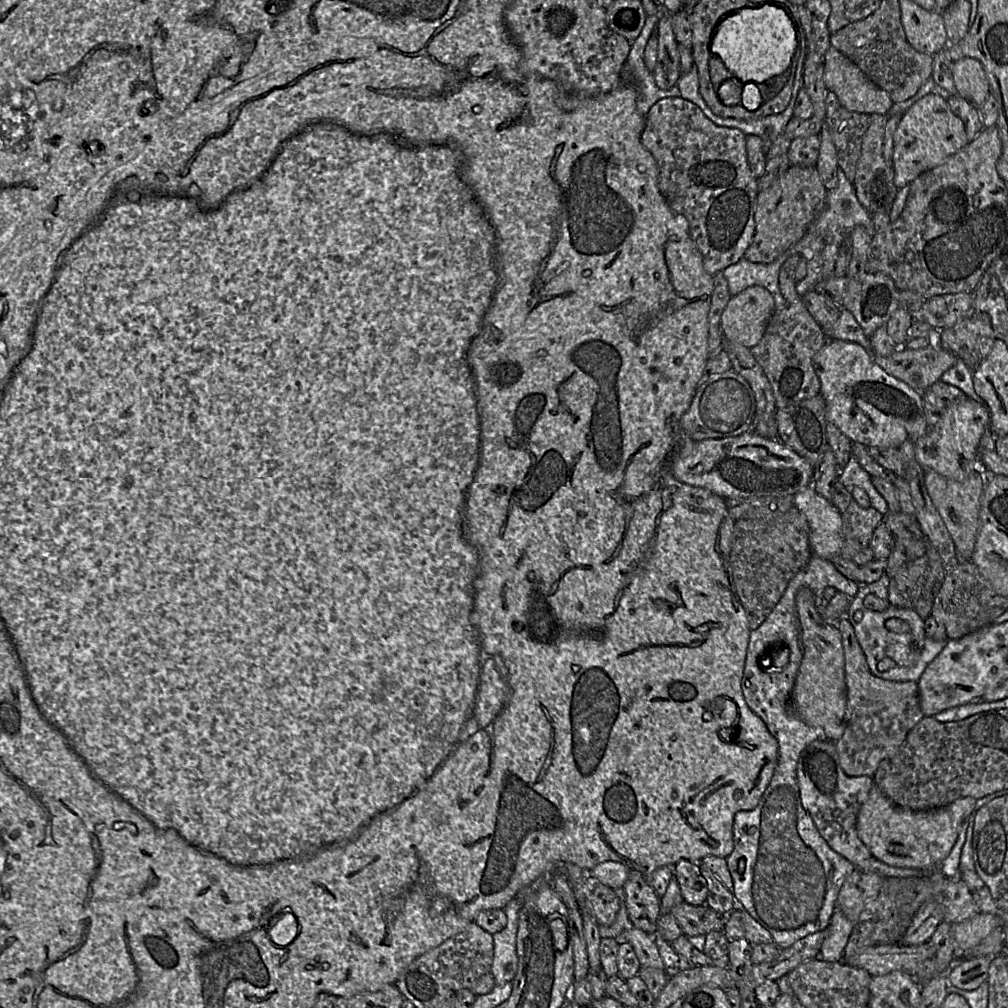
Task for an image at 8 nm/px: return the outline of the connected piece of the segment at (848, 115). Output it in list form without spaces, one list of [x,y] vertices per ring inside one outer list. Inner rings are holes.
[[[828,91],[826,96],[825,125],[831,135],[837,151],[838,167],[843,170],[849,182],[853,185],[859,203],[870,213],[889,212],[898,188],[894,184],[892,166],[887,166],[883,156],[883,141],[887,115],[877,113],[857,113],[845,109],[837,96]]]

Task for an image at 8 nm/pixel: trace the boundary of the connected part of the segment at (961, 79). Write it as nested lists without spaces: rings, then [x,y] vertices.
[[[966,57],[955,61],[952,73],[957,94],[975,106],[981,106],[991,94],[988,77],[978,60]]]

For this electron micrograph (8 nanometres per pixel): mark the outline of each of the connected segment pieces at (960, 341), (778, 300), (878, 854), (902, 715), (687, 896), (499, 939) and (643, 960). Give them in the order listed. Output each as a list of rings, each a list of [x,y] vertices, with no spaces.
[[[984,312],[967,316],[955,326],[941,330],[937,336],[939,336],[940,346],[955,355],[957,360],[962,361],[971,370],[976,369],[988,356],[997,339],[992,329],[990,317]]]
[[[791,246],[774,262],[768,264],[752,263],[744,258],[723,270],[727,280],[729,293],[736,296],[751,286],[761,286],[767,289],[775,299],[775,308],[783,309],[785,300],[779,289],[779,273],[783,263],[789,258]]]
[[[873,784],[857,814],[857,835],[869,849],[871,857],[889,866],[931,870],[952,851],[961,827],[969,819],[976,801],[973,797],[964,797],[933,809],[910,811],[893,804]]]
[[[843,617],[836,627],[844,650],[847,688],[845,731],[835,742],[839,763],[847,776],[872,777],[879,763],[898,751],[909,730],[924,716],[919,706],[917,682],[892,681],[873,674],[850,621]]]
[[[680,860],[673,866],[684,902],[694,906],[706,905],[708,886],[698,862]]]
[[[517,893],[515,898],[503,908],[507,916],[505,928],[498,933],[492,934],[494,957],[490,973],[497,985],[511,983],[517,972],[516,936],[519,912],[523,903],[523,896],[519,896],[519,893]]]
[[[631,926],[620,936],[620,939],[631,944],[641,968],[664,969],[663,960],[653,936]]]

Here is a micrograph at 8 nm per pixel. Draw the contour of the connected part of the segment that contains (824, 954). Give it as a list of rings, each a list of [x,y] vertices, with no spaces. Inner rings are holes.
[[[837,900],[835,910],[830,920],[830,924],[826,930],[826,936],[821,945],[818,958],[828,962],[841,962],[844,948],[853,928],[853,923],[850,922],[842,911],[837,910]]]

